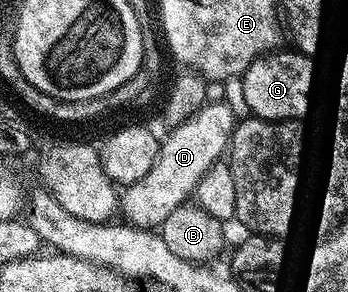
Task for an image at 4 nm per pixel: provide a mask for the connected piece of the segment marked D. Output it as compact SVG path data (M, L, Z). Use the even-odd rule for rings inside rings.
M205 102L192 115L175 125L172 133L160 140L158 158L154 166L150 166L146 178L123 189L123 219L133 228L159 229L160 223L189 199L187 196L194 188L197 189L206 170L210 170L225 155L228 142L232 139L232 117L234 111L227 102Z

